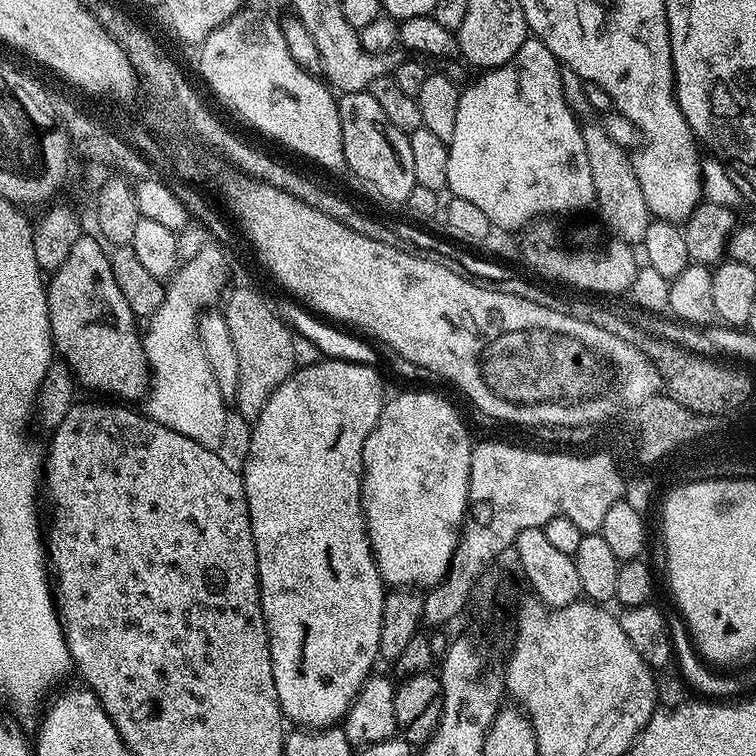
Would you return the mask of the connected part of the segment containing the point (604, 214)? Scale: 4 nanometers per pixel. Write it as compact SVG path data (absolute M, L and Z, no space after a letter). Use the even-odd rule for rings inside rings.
M561 65L560 77L562 78L563 97L575 115L584 123L581 125L583 142L587 152L587 161L590 165L592 181L595 188L595 205L598 206L600 216L605 224L605 229L625 238L628 242L644 241L646 230L652 221L652 215L646 206L642 195L642 188L638 185L637 175L634 174L629 153L605 132L601 121L588 122L594 118L595 112L586 98L584 81L579 74L571 68Z

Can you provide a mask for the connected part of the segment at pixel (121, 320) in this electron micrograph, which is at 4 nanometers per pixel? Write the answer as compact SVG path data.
M79 236L66 262L51 273L46 284L54 352L68 365L77 385L105 392L108 398L136 402L132 400L139 396L141 399L150 387L142 332L136 329L138 317L130 310L122 290L118 290L118 282L114 282L105 245L92 236Z

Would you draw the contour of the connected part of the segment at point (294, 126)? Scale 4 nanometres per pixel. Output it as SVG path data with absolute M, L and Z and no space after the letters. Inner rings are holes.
M242 10L234 14L214 34L206 37L199 45L200 72L206 83L212 87L216 96L221 96L242 119L253 124L264 136L285 144L292 152L321 164L324 168L345 167L342 150L342 122L338 114L338 100L333 89L323 79L310 75L294 58L290 58L290 49L286 46L286 38L282 38L280 20L267 11L248 12Z

